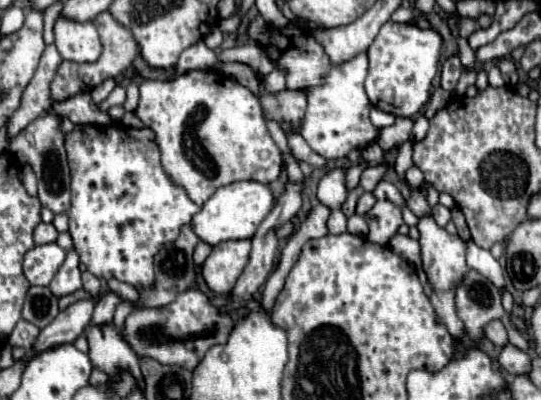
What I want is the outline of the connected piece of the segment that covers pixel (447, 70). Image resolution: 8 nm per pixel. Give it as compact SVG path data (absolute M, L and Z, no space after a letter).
M454 55L450 59L446 59L446 63L442 65L442 89L452 93L458 79L462 75L462 65L460 65L460 57Z

